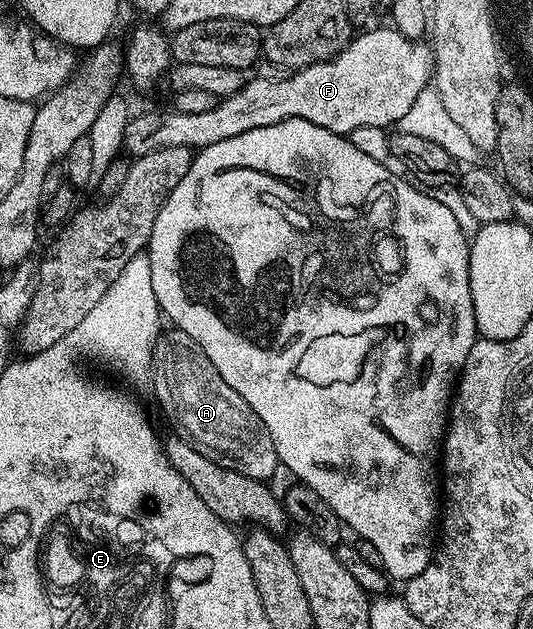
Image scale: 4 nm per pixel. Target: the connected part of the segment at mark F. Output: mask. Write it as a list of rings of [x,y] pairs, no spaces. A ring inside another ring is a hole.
[[[389,25],[377,27],[374,31],[369,30],[354,34],[346,47],[328,63],[303,67],[299,71],[286,74],[286,79],[250,78],[238,92],[222,98],[207,113],[179,113],[174,110],[170,115],[165,111],[134,114],[126,125],[124,150],[130,151],[130,156],[136,157],[164,147],[200,149],[207,145],[215,145],[215,141],[227,141],[227,137],[239,137],[239,133],[263,129],[267,125],[275,125],[288,119],[311,121],[311,125],[323,125],[323,129],[331,129],[346,137],[359,126],[392,128],[400,124],[403,113],[411,109],[415,97],[419,97],[419,93],[423,93],[423,89],[430,86],[434,68],[433,49],[428,42],[423,43],[424,41],[418,41],[416,38],[404,36]]]

